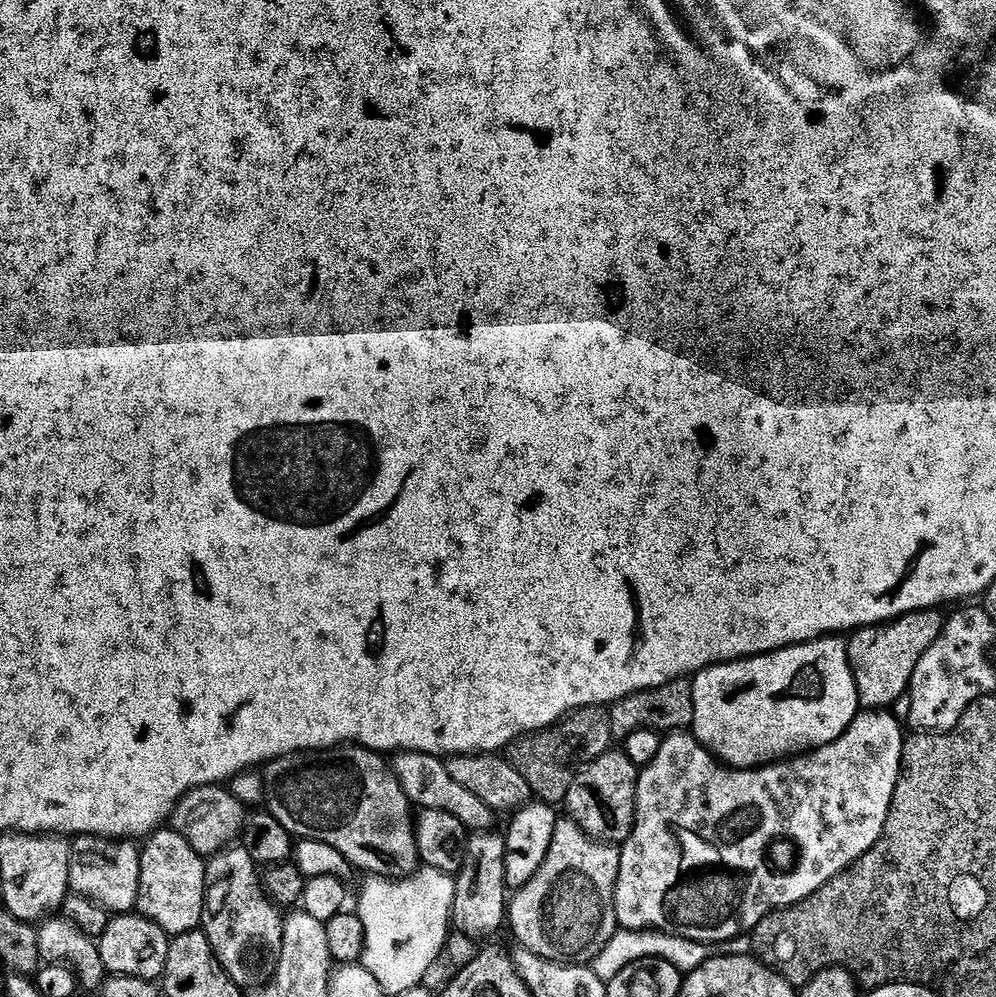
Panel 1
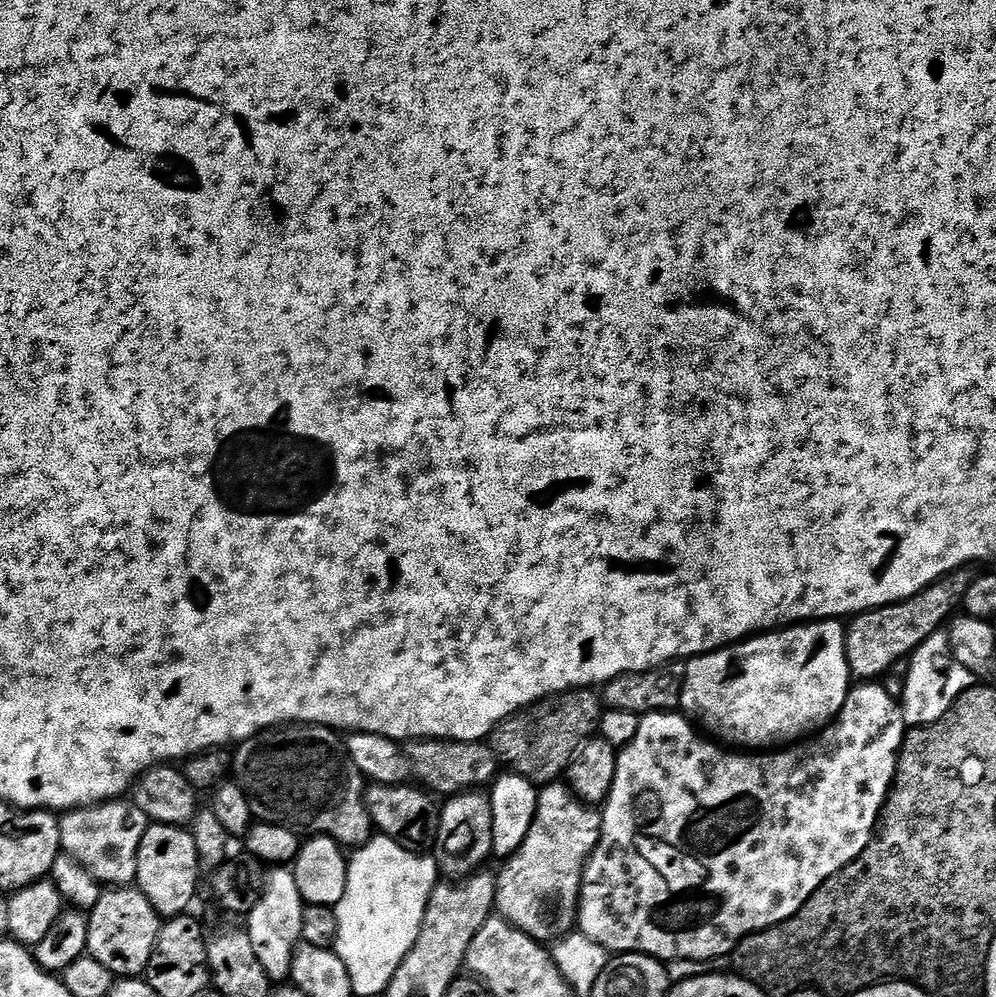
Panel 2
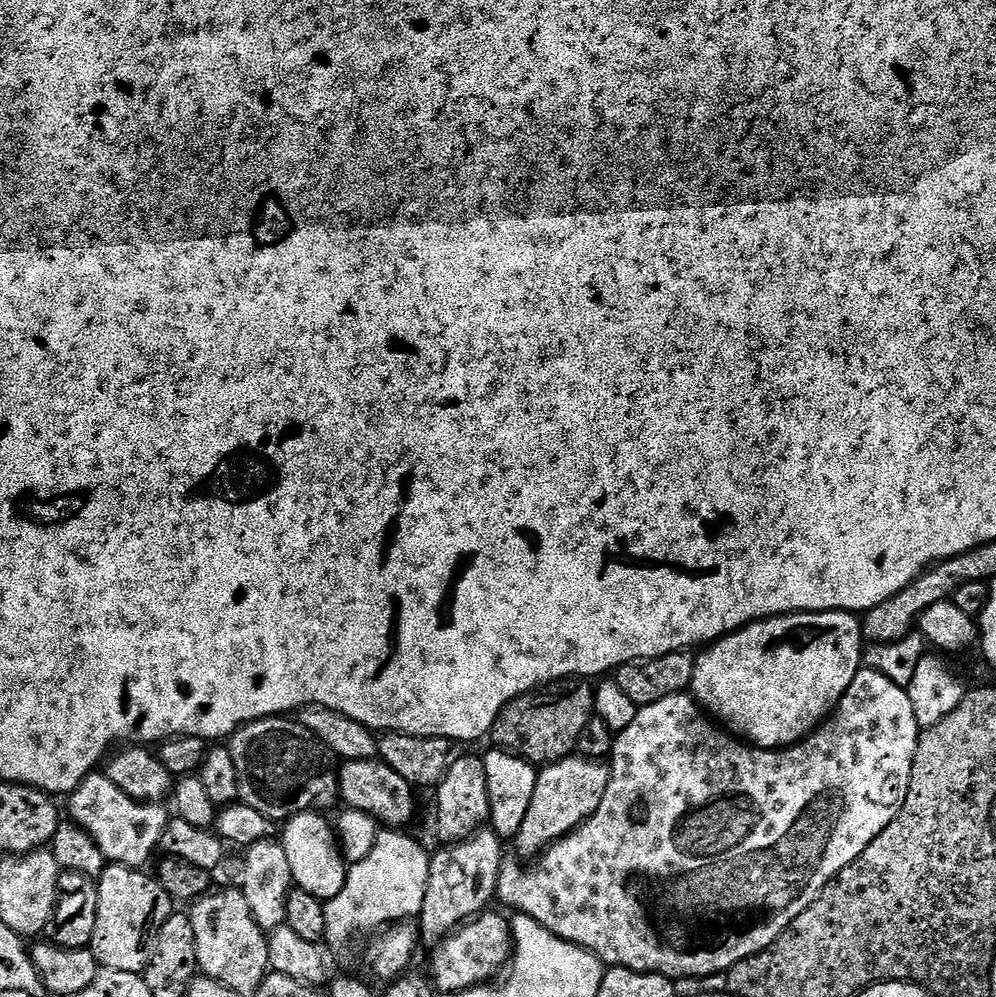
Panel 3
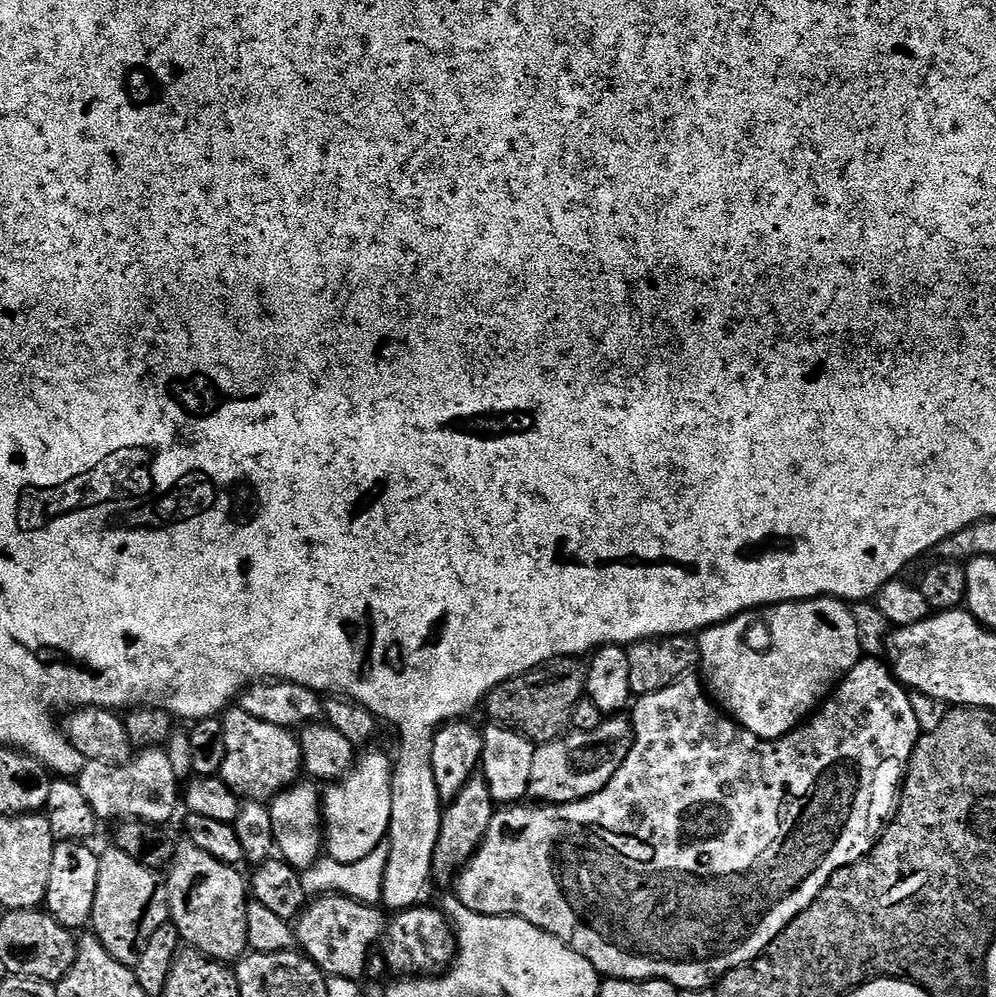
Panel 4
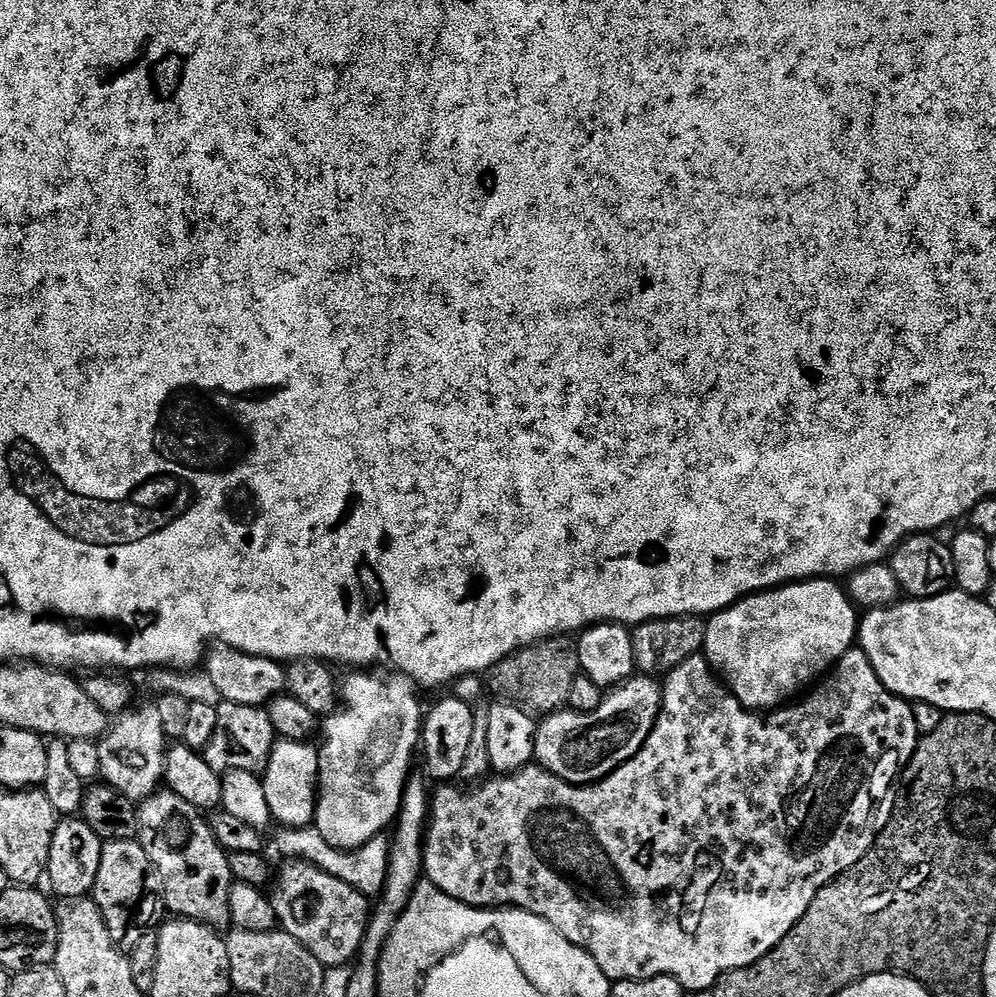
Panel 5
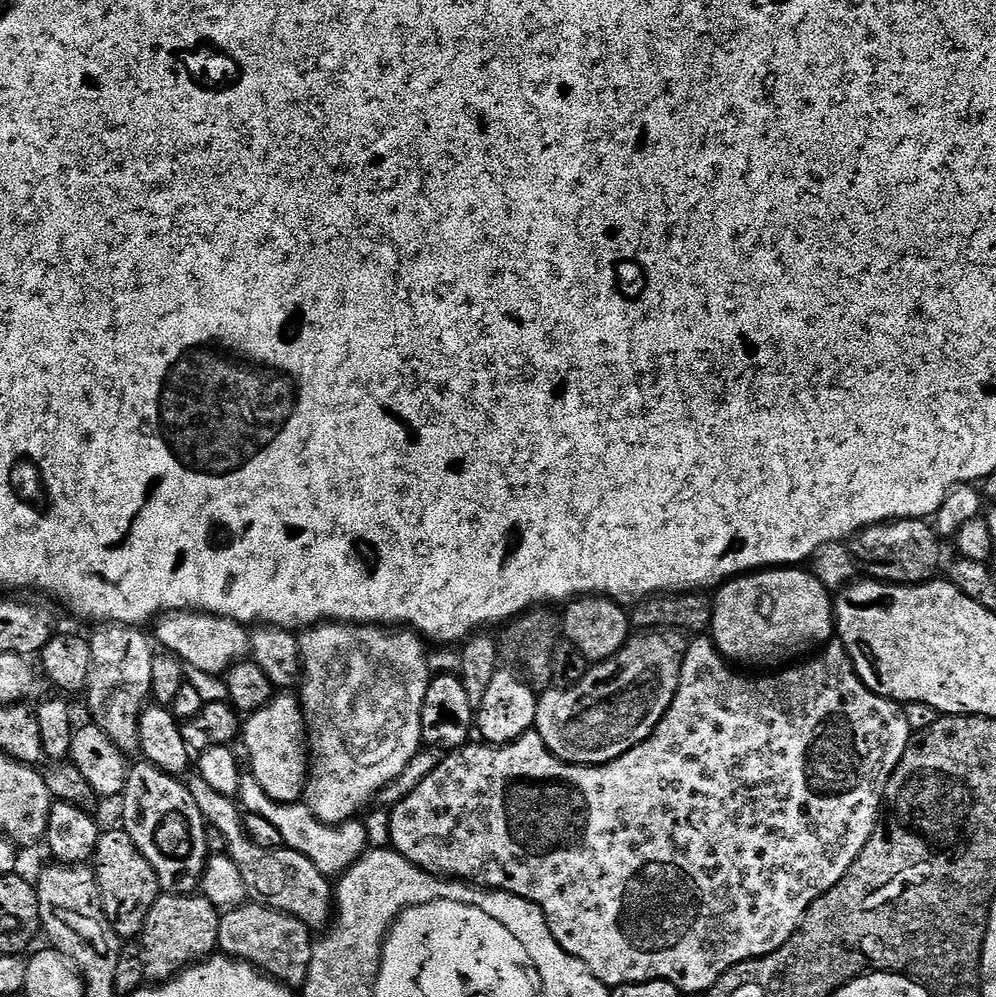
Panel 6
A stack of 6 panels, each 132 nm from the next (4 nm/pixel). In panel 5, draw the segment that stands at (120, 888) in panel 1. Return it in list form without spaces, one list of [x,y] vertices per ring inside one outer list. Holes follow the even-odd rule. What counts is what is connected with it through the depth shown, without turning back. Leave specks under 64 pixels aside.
[[[149,702],[141,708],[136,706],[123,713],[104,733],[99,746],[99,779],[103,783],[109,784],[133,802],[143,802],[156,795],[164,779],[166,737],[162,730],[162,717],[155,703]]]

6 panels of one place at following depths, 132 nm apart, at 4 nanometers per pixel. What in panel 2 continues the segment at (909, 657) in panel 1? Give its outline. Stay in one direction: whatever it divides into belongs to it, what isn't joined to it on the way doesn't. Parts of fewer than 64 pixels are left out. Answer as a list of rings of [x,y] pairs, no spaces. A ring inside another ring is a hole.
[[[975,567],[960,568],[936,580],[929,588],[908,600],[887,604],[885,608],[872,608],[851,617],[846,628],[846,650],[853,677],[860,682],[876,682],[881,679],[883,672],[890,671],[899,660],[907,661],[916,648],[926,642],[926,638],[941,631],[951,621],[954,613],[963,605],[966,590],[970,590],[977,575]]]

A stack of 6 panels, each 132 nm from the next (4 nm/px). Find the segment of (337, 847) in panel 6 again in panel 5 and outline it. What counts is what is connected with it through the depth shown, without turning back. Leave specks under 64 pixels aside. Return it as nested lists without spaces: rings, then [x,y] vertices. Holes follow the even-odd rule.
[[[315,827],[279,829],[276,836],[276,848],[283,859],[300,859],[315,865],[336,878],[341,878],[348,885],[354,886],[365,896],[372,898],[384,891],[384,879],[388,877],[388,856],[391,852],[391,841],[387,835],[380,833],[360,848],[341,850],[332,848]]]

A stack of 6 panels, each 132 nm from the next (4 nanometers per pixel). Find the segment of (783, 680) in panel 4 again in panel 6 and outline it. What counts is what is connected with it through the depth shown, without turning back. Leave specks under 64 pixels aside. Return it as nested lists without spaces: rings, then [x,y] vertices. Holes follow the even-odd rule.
[[[800,566],[737,576],[721,584],[715,593],[710,635],[718,651],[729,662],[783,665],[833,639],[834,596],[811,571]]]

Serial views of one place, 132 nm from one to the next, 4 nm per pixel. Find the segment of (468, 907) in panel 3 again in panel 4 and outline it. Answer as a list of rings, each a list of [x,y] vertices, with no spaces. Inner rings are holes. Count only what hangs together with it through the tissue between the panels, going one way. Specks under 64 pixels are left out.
[[[483,774],[472,776],[470,782],[466,782],[466,786],[462,786],[460,793],[444,808],[438,846],[432,863],[432,879],[437,885],[439,883],[451,885],[460,875],[461,868],[479,850],[492,816],[497,810],[498,805],[492,798],[492,786],[488,782],[488,777]]]

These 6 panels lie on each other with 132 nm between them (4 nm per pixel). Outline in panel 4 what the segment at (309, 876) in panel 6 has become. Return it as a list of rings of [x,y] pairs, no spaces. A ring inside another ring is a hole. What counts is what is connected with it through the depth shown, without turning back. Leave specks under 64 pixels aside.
[[[320,894],[307,905],[294,924],[296,943],[327,977],[341,976],[359,981],[368,968],[368,955],[384,932],[385,913],[379,907],[362,904],[349,896]]]

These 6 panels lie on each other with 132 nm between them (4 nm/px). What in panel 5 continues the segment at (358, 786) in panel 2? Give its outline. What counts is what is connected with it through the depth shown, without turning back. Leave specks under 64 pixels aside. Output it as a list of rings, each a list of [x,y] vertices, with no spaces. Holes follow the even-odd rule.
[[[226,700],[217,703],[216,709],[218,727],[214,729],[214,738],[210,738],[202,753],[210,770],[221,774],[234,770],[263,773],[268,767],[268,759],[278,739],[274,726],[270,722],[267,707],[238,706]]]

